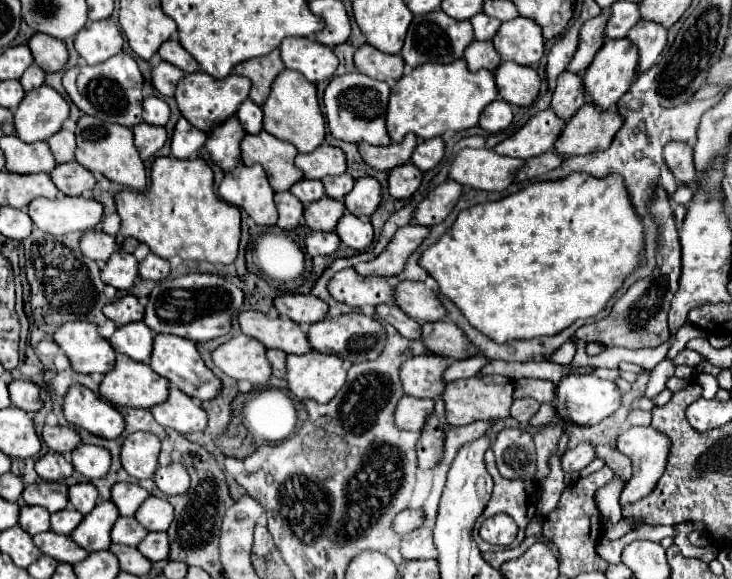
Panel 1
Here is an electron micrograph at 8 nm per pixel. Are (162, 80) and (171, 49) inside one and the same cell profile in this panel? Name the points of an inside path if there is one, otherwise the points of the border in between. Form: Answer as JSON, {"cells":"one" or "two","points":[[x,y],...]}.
{"cells":"two","points":[[157,58],[163,59],[165,62],[168,62],[169,64],[176,66],[177,68],[179,68],[179,70],[182,70],[184,73]]}

